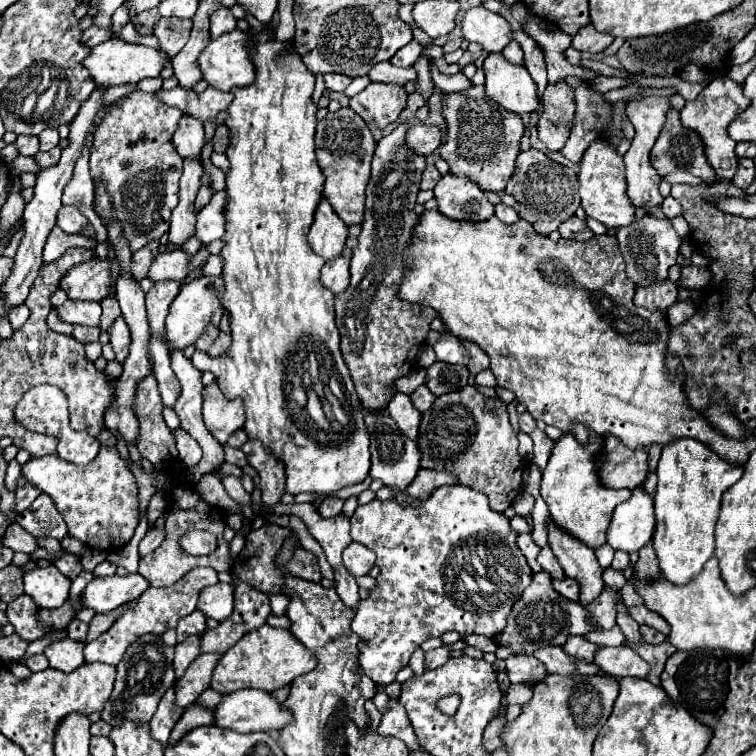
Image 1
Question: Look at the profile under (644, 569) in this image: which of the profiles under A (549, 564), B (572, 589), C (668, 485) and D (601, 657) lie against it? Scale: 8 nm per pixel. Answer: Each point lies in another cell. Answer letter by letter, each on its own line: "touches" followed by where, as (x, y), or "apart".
A: apart
B: apart
C: touches (657, 559)
D: apart

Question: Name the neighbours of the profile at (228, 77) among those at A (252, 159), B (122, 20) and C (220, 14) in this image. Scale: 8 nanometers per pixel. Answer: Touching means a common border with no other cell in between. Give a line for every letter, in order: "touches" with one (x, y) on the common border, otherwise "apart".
A: touches (253, 64)
B: apart
C: touches (223, 33)

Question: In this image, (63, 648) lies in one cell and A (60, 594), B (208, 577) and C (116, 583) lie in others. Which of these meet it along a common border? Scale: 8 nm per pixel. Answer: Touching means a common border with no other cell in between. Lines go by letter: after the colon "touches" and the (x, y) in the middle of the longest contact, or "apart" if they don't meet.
A: apart
B: touches (83, 653)
C: apart

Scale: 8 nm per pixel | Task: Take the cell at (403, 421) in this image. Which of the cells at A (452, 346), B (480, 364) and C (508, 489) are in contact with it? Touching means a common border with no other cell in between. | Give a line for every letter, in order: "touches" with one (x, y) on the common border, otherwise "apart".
A: apart
B: apart
C: touches (418, 427)

